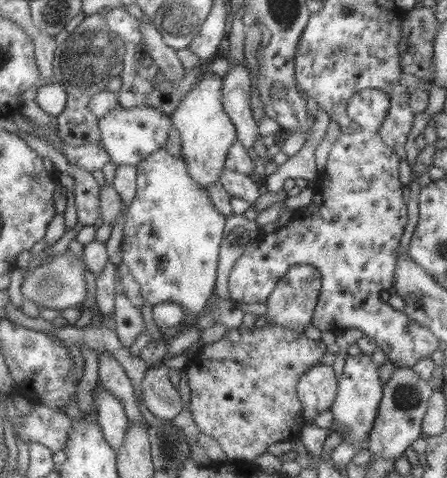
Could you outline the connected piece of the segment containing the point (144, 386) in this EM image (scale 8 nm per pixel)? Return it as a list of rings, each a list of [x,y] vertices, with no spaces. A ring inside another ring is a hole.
[[[163,364],[148,368],[140,388],[144,404],[152,416],[171,421],[181,412],[183,404],[179,392],[169,382],[168,370]]]

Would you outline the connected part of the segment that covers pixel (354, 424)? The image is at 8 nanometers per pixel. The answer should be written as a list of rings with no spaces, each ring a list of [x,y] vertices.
[[[347,354],[343,371],[337,376],[334,401],[328,408],[332,414],[333,431],[341,436],[341,443],[357,445],[368,438],[382,397],[382,385],[378,377],[377,366],[372,364],[370,357],[363,354],[353,357]]]

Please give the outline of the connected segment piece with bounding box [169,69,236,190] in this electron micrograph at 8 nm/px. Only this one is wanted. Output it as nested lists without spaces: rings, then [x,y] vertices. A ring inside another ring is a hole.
[[[205,69],[201,80],[191,86],[191,90],[181,99],[177,109],[169,114],[170,120],[179,132],[181,158],[191,180],[206,190],[219,178],[224,168],[225,154],[236,141],[235,127],[223,111],[221,103],[221,78]]]

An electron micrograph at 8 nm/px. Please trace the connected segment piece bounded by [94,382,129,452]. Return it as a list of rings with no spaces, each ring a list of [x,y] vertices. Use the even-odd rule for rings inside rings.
[[[102,385],[94,388],[95,402],[97,402],[97,424],[101,428],[104,439],[107,440],[113,451],[120,450],[122,441],[129,424],[125,416],[125,409],[121,401],[111,395]]]

